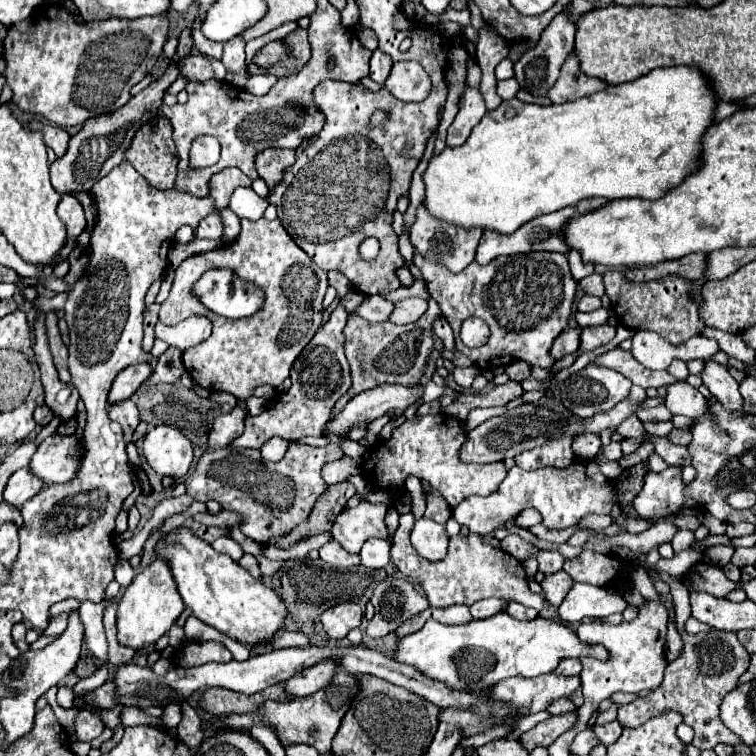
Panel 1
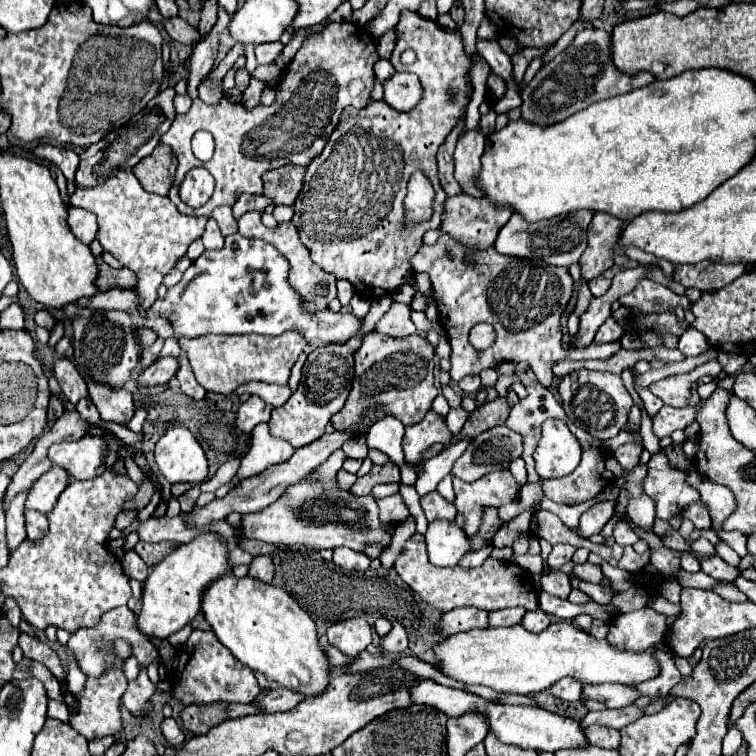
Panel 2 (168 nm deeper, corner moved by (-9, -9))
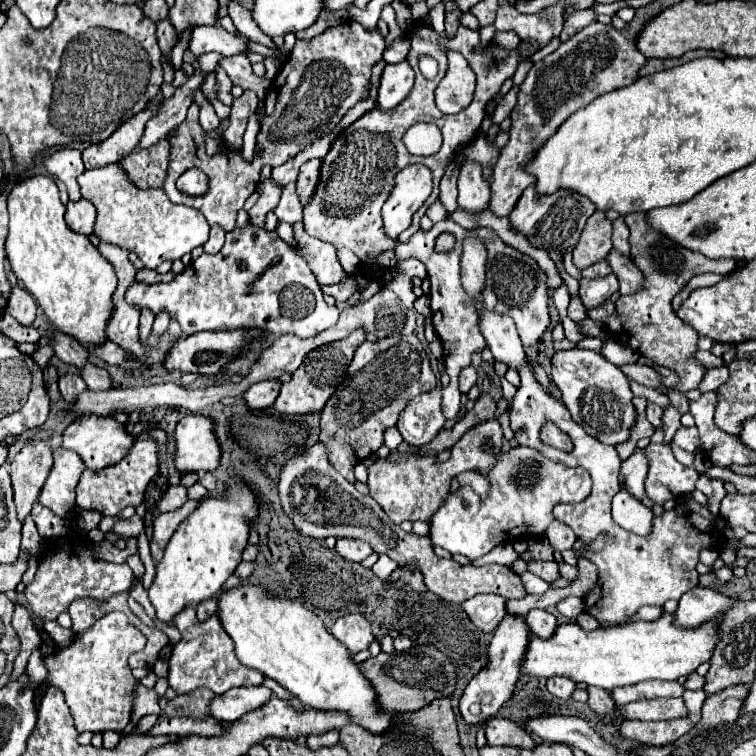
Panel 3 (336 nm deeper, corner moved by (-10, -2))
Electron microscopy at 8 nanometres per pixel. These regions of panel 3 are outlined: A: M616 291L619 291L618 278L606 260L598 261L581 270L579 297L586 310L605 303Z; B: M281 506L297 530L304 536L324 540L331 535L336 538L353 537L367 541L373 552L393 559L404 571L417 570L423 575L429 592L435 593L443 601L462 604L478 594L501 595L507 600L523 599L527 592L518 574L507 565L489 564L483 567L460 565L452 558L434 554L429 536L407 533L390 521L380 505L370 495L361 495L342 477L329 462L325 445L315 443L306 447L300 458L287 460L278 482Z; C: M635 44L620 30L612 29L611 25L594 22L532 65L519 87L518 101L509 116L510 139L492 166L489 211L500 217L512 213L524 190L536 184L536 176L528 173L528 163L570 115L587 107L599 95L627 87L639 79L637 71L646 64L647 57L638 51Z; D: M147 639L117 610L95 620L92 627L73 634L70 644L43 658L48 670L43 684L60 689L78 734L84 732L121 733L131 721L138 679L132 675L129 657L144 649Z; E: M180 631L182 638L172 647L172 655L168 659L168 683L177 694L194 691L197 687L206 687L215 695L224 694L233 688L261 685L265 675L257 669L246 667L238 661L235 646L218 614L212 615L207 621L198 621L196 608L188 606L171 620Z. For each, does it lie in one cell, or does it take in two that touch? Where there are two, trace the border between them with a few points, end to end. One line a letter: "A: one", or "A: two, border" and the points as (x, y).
A: two, border (613, 272), (595, 278), (581, 276)
B: one
C: one
D: one
E: one

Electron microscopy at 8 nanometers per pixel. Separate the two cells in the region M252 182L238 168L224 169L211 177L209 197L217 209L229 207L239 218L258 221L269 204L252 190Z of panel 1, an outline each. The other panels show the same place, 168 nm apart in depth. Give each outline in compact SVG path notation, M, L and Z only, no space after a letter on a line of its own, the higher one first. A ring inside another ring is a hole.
M227 168L215 173L209 182L209 197L217 209L229 207L234 191L238 187L252 187L252 180L238 168Z
M238 187L231 197L229 209L232 209L239 218L258 221L263 218L268 205L268 200L260 197L252 188Z

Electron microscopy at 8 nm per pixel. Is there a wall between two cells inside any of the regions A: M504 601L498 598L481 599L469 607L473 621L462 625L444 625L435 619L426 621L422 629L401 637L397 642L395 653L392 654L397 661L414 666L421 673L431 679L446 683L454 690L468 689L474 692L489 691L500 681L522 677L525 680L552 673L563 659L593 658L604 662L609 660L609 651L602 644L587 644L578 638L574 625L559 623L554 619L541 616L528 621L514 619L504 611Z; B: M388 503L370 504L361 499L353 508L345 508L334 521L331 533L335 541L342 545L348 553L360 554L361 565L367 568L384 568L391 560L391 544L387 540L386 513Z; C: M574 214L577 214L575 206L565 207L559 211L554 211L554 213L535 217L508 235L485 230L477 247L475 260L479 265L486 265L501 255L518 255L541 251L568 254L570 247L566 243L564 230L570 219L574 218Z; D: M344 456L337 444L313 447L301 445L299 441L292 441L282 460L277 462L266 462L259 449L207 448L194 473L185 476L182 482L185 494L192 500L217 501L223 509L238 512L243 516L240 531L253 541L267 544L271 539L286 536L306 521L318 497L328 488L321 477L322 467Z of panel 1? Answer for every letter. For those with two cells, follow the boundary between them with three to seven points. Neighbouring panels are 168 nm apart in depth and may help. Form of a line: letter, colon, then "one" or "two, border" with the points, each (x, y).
A: two, border (504, 611), (497, 612), (486, 618), (473, 620)
B: two, border (386, 539), (370, 538), (363, 544), (359, 553)
C: one
D: one

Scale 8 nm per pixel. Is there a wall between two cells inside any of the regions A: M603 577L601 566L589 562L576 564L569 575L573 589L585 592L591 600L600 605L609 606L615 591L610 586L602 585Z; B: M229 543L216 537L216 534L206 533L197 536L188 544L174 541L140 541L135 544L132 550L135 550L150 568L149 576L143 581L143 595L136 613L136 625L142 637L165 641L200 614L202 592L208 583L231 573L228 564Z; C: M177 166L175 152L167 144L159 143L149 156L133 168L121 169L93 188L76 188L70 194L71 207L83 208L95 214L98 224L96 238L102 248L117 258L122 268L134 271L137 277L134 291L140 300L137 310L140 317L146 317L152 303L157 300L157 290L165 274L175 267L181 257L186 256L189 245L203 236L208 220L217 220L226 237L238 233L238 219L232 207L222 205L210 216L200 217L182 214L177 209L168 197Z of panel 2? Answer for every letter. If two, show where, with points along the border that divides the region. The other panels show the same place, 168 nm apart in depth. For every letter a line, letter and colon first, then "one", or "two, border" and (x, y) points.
A: two, border (572, 573), (575, 577), (585, 581), (601, 584)
B: two, border (181, 545), (175, 547), (150, 569)
C: two, border (130, 168), (144, 188), (155, 194), (167, 196)

